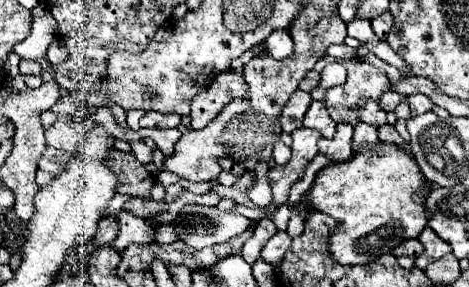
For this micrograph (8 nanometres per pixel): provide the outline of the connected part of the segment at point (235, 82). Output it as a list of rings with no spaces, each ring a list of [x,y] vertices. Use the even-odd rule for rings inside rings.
[[[234,59],[230,69],[222,71],[214,83],[202,91],[198,97],[192,99],[192,127],[202,129],[218,115],[218,111],[228,103],[230,99],[246,97],[246,85],[242,83],[242,61]]]

